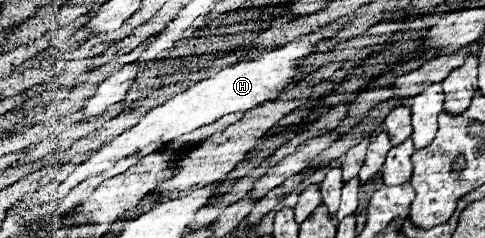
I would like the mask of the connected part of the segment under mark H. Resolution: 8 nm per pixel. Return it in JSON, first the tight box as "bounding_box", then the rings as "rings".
{"bounding_box":[21,18,349,222],"rings":[[[339,18],[327,26],[323,26],[321,30],[301,36],[289,44],[285,44],[283,48],[277,48],[257,60],[241,60],[235,66],[223,68],[219,72],[215,72],[213,76],[199,80],[197,84],[193,84],[191,88],[187,88],[185,92],[169,98],[165,104],[155,106],[153,110],[149,110],[139,124],[135,124],[133,128],[125,130],[123,134],[115,136],[111,142],[103,144],[97,152],[91,154],[89,160],[85,160],[83,164],[75,166],[75,172],[71,172],[65,182],[59,184],[59,188],[55,190],[55,194],[51,194],[51,188],[39,188],[33,194],[27,194],[25,198],[21,198],[21,220],[23,222],[33,222],[39,220],[45,214],[57,212],[57,214],[67,214],[69,210],[73,210],[75,206],[79,206],[85,198],[89,198],[93,192],[93,186],[99,186],[103,180],[113,178],[121,172],[125,172],[129,168],[129,164],[139,162],[143,156],[159,150],[161,146],[165,146],[167,142],[171,142],[165,136],[183,136],[195,128],[201,128],[205,124],[211,124],[215,120],[219,120],[225,114],[231,112],[245,112],[261,102],[267,100],[275,100],[277,94],[289,86],[293,86],[293,78],[299,74],[295,68],[301,64],[303,56],[313,52],[313,46],[321,40],[321,38],[329,38],[333,36],[333,32],[337,32],[349,18]]]}

